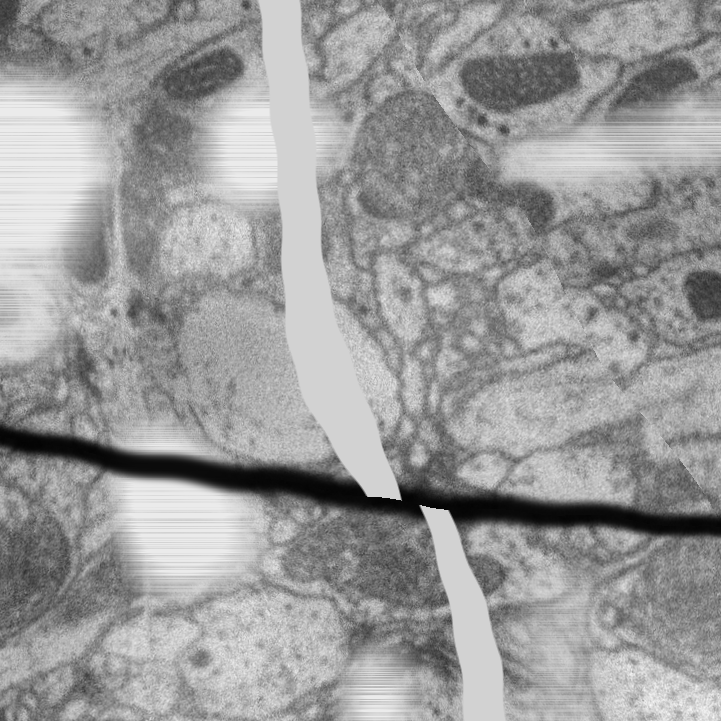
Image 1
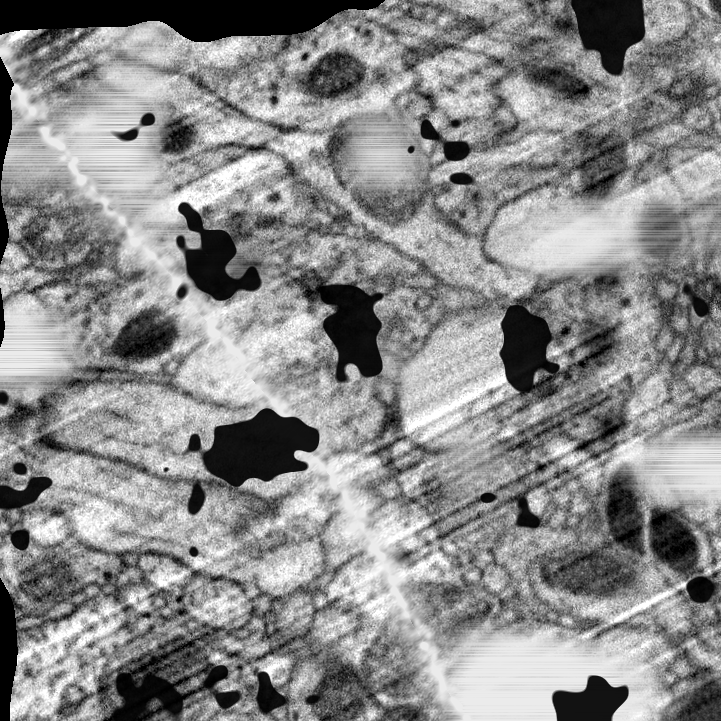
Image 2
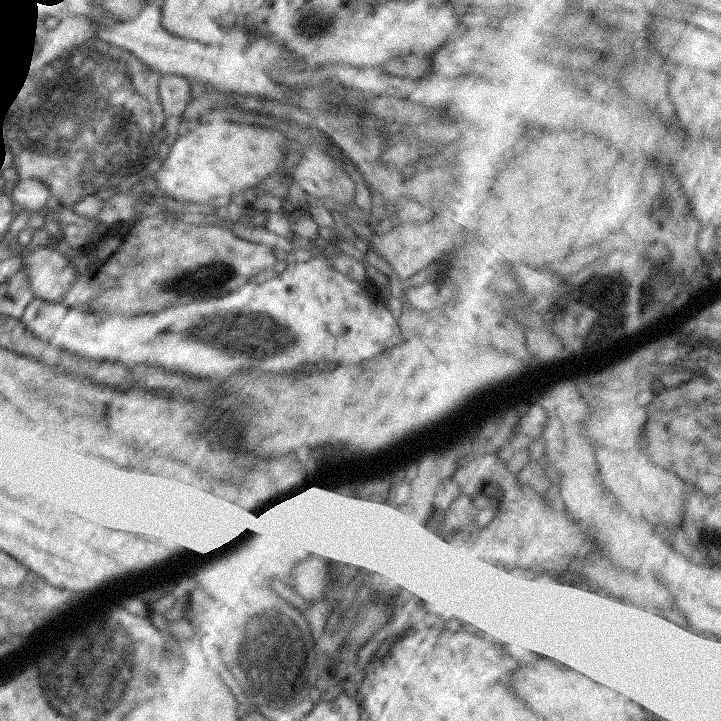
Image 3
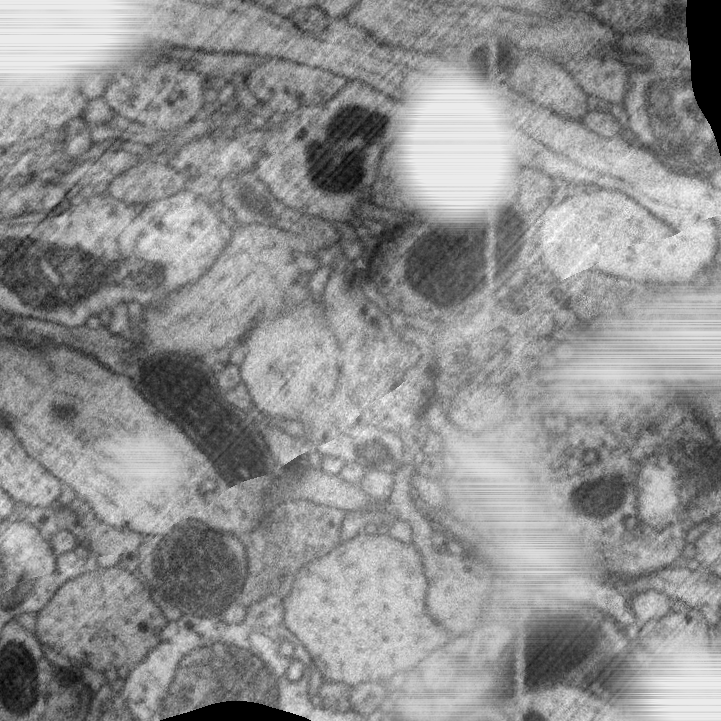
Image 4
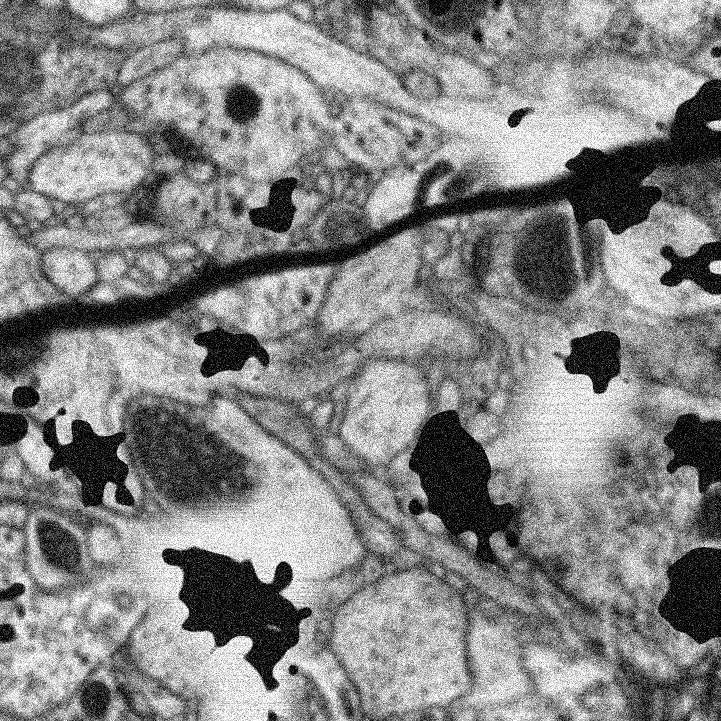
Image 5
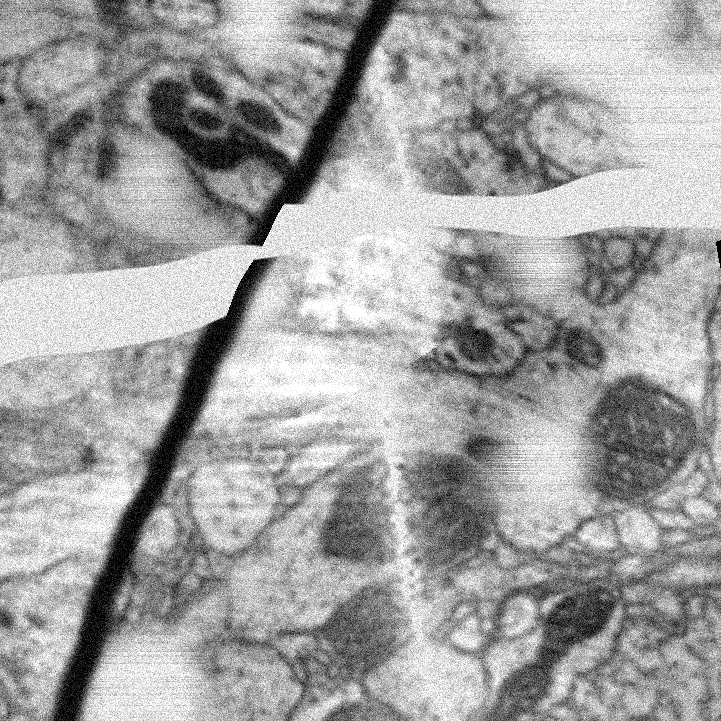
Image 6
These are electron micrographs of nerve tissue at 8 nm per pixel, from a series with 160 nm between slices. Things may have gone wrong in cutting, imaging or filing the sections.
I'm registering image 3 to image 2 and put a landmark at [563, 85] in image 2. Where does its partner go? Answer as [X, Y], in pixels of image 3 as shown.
[573, 10]

